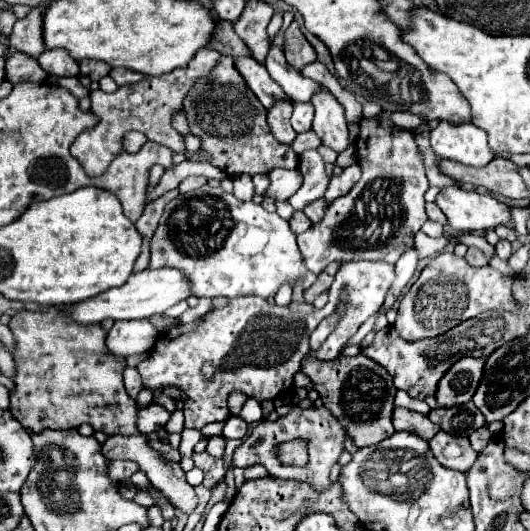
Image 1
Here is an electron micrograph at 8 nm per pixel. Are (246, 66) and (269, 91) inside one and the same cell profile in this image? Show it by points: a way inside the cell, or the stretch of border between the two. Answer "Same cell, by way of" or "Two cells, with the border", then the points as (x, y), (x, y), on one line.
Same cell, by way of (259, 78)

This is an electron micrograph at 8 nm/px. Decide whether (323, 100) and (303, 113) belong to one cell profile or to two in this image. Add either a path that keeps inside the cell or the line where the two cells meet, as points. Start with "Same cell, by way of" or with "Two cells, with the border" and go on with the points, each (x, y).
Two cells, with the border (310, 102), (314, 105), (315, 108), (315, 116), (313, 119), (312, 129)

